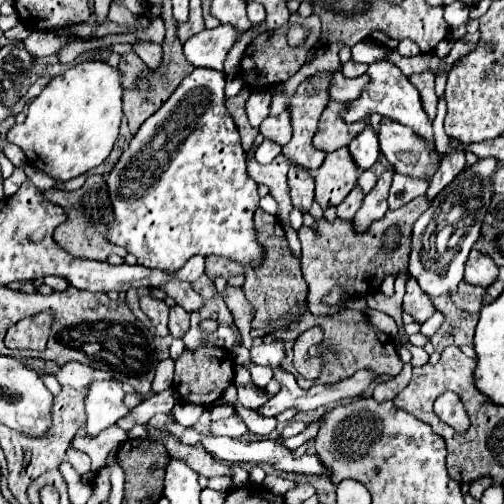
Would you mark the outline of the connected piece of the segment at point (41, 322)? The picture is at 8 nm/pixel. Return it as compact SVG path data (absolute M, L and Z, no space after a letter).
M42 312L38 316L28 316L10 328L4 338L8 348L30 348L30 350L44 350L48 334L50 334L52 316Z

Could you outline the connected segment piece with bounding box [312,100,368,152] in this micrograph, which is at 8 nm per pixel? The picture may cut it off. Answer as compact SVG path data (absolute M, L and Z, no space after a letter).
M330 102L326 106L326 110L322 112L322 118L318 122L318 132L314 134L314 140L312 144L320 150L326 150L326 152L334 152L342 146L348 146L350 140L362 132L362 128L366 126L368 118L362 118L354 124L348 124L344 122L342 118L342 110L348 106L350 102Z

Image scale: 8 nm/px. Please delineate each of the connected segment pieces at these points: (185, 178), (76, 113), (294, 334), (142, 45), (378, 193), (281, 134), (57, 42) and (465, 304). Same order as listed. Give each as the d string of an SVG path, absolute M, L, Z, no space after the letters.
M194 68L174 96L150 116L128 150L108 174L110 200L114 208L114 226L108 232L112 244L124 246L138 258L138 264L160 270L180 270L190 256L216 254L242 266L260 266L264 248L256 240L254 210L258 206L258 184L246 174L246 154L240 146L240 134L230 112L224 106L224 72L212 68Z
M88 58L72 68L68 68L64 74L54 76L46 88L30 102L28 116L22 122L22 126L14 126L8 132L8 142L18 144L32 166L42 168L52 178L58 180L70 180L74 176L84 174L86 170L102 164L112 146L118 138L118 128L122 122L122 72L116 66L110 66L98 58Z
M342 310L334 316L326 316L326 318L316 318L312 316L310 312L306 312L304 316L292 320L286 328L278 328L274 330L270 336L274 338L282 338L284 344L286 344L286 358L282 360L282 368L286 368L288 372L292 372L298 380L298 372L296 368L292 366L292 344L294 340L298 338L300 332L304 332L306 328L312 328L314 324L318 324L322 330L324 330L324 344L322 344L322 374L316 378L316 380L310 380L306 382L306 386L302 388L310 388L314 384L334 384L334 382L340 382L344 378L350 378L356 370L362 370L362 368L368 368L380 376L396 376L404 362L398 358L396 354L396 344L390 336L386 336L384 332L380 330L374 330L366 324L366 316L358 310Z
M136 42L134 52L152 68L158 70L162 66L162 46L160 44L148 44L148 42Z
M394 168L386 170L378 178L376 186L366 194L362 208L354 216L354 228L358 228L358 230L368 228L368 224L372 224L374 220L380 220L386 214L386 210L388 210L386 198L388 198L388 190L390 190L390 184L392 184L392 176L394 176Z
M282 112L278 116L272 116L272 118L266 118L262 124L260 124L260 132L264 134L264 138L270 138L274 142L278 142L280 146L288 144L290 142L290 136L292 136L292 128L290 128L290 112Z
M34 30L24 42L28 44L30 52L34 52L36 58L42 58L42 56L56 54L66 44L66 40L68 40L68 36L58 36L56 32Z
M463 279L458 286L458 292L454 292L452 296L452 302L466 312L474 312L478 314L480 308L482 308L482 302L484 302L484 296L486 296L486 290L482 286L470 286L466 284L466 281Z

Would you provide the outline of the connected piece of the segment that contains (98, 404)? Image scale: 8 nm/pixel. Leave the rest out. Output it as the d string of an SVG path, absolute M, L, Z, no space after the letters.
M106 378L106 380L92 380L88 384L86 392L86 430L84 434L96 436L104 428L116 424L122 416L128 414L128 408L122 404L124 390L118 380Z

